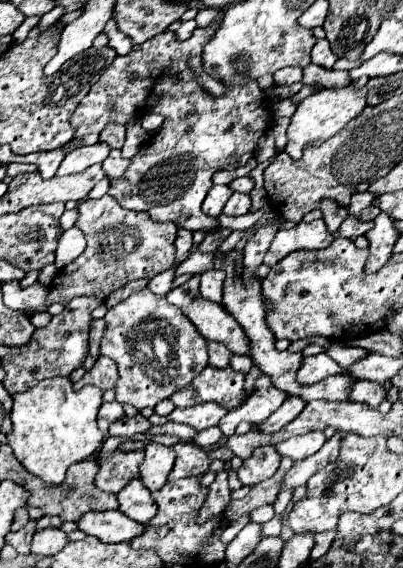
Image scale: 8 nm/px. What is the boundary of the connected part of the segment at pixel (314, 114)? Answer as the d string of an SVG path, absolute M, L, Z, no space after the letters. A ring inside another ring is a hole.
M362 76L344 88L336 88L336 90L322 88L320 92L302 100L288 126L288 144L284 150L290 154L290 158L300 160L302 152L308 146L320 146L324 140L328 140L338 130L342 130L356 114L360 114L360 110L364 110L366 108L366 82L368 78Z

